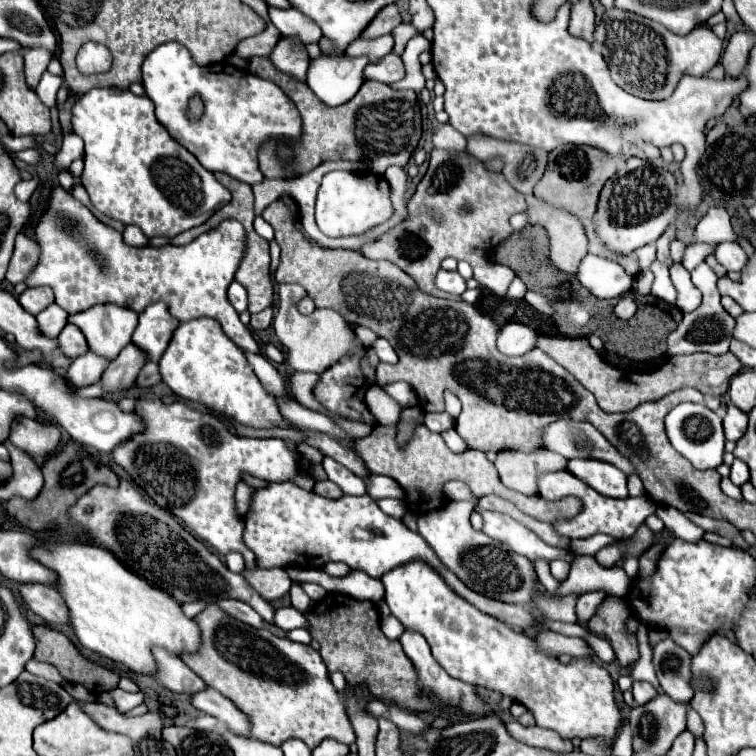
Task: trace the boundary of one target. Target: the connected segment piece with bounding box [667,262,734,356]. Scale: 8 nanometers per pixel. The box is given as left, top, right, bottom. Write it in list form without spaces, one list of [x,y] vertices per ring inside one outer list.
[[[702,262],[694,272],[692,272],[692,284],[701,290],[703,303],[694,312],[683,314],[683,319],[667,338],[667,354],[692,354],[692,352],[708,352],[708,354],[726,354],[730,340],[732,340],[732,328],[734,328],[734,318],[720,306],[720,294],[716,290],[716,274],[712,268]]]

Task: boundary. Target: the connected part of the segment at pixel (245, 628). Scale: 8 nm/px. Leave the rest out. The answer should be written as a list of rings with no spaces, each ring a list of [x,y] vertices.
[[[208,604],[194,618],[202,632],[202,646],[192,654],[180,654],[180,658],[248,716],[254,738],[274,746],[298,738],[308,748],[316,748],[326,738],[348,746],[356,740],[342,696],[334,690],[318,650],[278,638],[268,630],[256,630],[232,616],[226,616],[224,624],[224,616],[224,610]]]

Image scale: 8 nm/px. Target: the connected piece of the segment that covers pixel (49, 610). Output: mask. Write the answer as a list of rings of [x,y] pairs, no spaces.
[[[20,584],[22,602],[50,624],[68,624],[68,608],[62,596],[48,584]]]

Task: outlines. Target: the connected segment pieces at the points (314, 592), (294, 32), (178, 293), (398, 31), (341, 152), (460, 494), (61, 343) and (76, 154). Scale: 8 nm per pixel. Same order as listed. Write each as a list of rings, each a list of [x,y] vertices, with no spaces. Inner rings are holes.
[[[299,583],[302,589],[305,591],[305,593],[314,601],[319,602],[320,600],[323,600],[324,597],[327,595],[326,590],[322,588],[318,584],[314,583]]]
[[[270,6],[268,8],[270,20],[272,24],[280,30],[282,36],[290,36],[290,38],[298,38],[302,42],[318,42],[322,32],[316,26],[316,22],[312,22],[308,16],[304,16],[300,10],[296,8],[288,8],[288,10],[280,10]]]
[[[52,186],[48,208],[42,214],[40,222],[34,228],[36,242],[40,246],[40,258],[34,270],[28,274],[24,284],[28,288],[38,286],[50,286],[54,290],[54,300],[60,308],[64,308],[68,314],[76,314],[82,310],[88,310],[96,304],[116,304],[130,308],[134,312],[144,312],[146,306],[154,302],[168,304],[168,312],[176,316],[176,320],[186,322],[200,316],[216,318],[222,324],[222,330],[226,332],[232,342],[236,342],[244,352],[260,354],[260,348],[256,340],[252,338],[252,332],[240,322],[238,312],[232,308],[232,304],[226,298],[226,290],[230,282],[234,280],[234,272],[240,264],[242,252],[244,252],[244,228],[236,220],[224,220],[218,228],[200,234],[196,240],[192,240],[186,246],[162,246],[162,248],[136,248],[124,244],[124,238],[114,228],[102,224],[96,220],[96,216],[76,198],[72,198],[70,192],[66,192],[60,186]]]
[[[402,22],[392,31],[392,36],[394,38],[393,52],[397,55],[401,55],[407,42],[414,36],[418,34],[418,30],[414,28],[412,22]]]
[[[266,58],[250,60],[250,72],[268,78],[270,82],[278,84],[298,106],[302,114],[302,140],[294,146],[294,160],[290,164],[282,162],[276,156],[276,140],[266,142],[260,148],[260,170],[266,178],[286,178],[294,174],[310,172],[312,168],[320,166],[322,162],[330,160],[350,160],[350,162],[364,162],[372,174],[384,174],[388,166],[406,166],[416,144],[420,140],[422,130],[422,116],[420,116],[420,102],[418,96],[410,90],[392,90],[388,84],[368,80],[362,84],[358,94],[338,108],[328,108],[322,104],[312,92],[308,92],[306,84],[294,82],[286,74],[278,72]]]
[[[452,482],[450,484],[450,492],[448,492],[448,484],[446,484],[446,497],[452,501],[468,500],[474,504],[474,508],[478,508],[479,500],[472,494],[469,487],[462,482]]]
[[[66,324],[64,330],[62,330],[60,336],[58,336],[58,350],[60,350],[66,358],[74,360],[74,358],[82,356],[84,352],[88,352],[88,344],[86,344],[84,334],[82,334],[74,324]]]
[[[74,132],[66,134],[64,140],[62,140],[62,148],[54,158],[54,168],[56,170],[66,170],[70,166],[70,162],[76,160],[76,158],[82,158],[82,154],[84,154],[82,138],[76,136]]]

